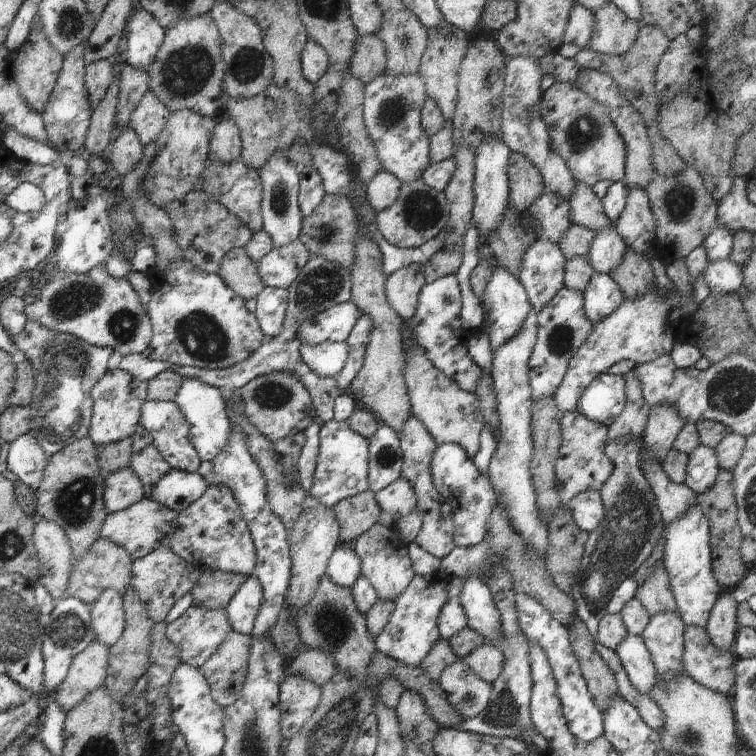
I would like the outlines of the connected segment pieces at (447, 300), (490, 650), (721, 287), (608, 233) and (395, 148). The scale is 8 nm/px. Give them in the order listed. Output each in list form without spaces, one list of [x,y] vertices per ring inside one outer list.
[[[454,275],[442,277],[423,286],[417,298],[414,316],[409,320],[409,324],[415,342],[425,350],[430,362],[463,391],[474,393],[483,370],[470,358],[466,338],[460,338],[464,334],[460,320],[461,306],[458,279]]]
[[[482,645],[475,648],[462,659],[482,680],[491,685],[500,676],[504,664],[504,655],[494,645]]]
[[[729,258],[714,262],[709,260],[703,277],[713,295],[736,293],[743,286],[743,268]]]
[[[615,228],[602,229],[596,234],[588,258],[596,273],[610,275],[622,264],[627,246]]]
[[[384,72],[363,88],[363,119],[367,133],[370,135],[383,170],[392,173],[402,183],[411,183],[420,179],[431,163],[429,159],[429,136],[421,125],[421,108],[427,97],[425,82],[420,74],[391,75]]]

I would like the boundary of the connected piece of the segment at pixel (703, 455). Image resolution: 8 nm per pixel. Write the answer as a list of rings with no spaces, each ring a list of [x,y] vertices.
[[[702,444],[688,456],[685,485],[697,495],[701,495],[714,486],[721,466],[715,450]]]

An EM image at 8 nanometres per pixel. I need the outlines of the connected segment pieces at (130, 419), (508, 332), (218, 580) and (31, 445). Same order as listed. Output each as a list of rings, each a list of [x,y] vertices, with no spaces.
[[[108,369],[92,387],[93,415],[88,436],[95,445],[105,445],[131,437],[140,423],[141,406],[147,395],[147,382],[138,381],[124,369]]]
[[[479,244],[478,252],[479,260],[486,259],[493,266],[492,278],[488,281],[485,293],[479,298],[479,301],[483,308],[481,330],[489,338],[490,346],[495,351],[507,340],[518,334],[533,306],[530,304],[524,285],[497,262],[490,245]]]
[[[203,568],[198,582],[192,588],[193,605],[207,609],[224,609],[250,576],[227,573],[217,568]]]
[[[26,433],[9,444],[7,468],[33,490],[43,479],[47,464],[48,458],[34,435]]]

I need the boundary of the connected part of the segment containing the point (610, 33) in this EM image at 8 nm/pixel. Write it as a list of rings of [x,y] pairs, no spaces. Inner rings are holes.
[[[608,2],[593,14],[593,35],[590,48],[607,55],[627,53],[636,42],[640,23],[628,18],[614,3]]]

